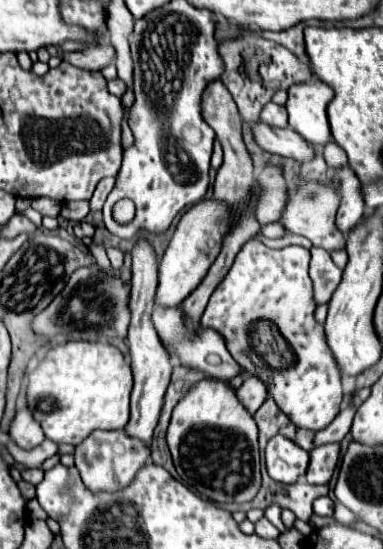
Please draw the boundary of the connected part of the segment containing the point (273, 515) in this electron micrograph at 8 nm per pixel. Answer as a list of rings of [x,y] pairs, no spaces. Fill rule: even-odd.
[[[272,505],[272,507],[266,509],[266,519],[268,519],[270,523],[274,523],[280,533],[286,533],[286,531],[288,531],[288,529],[284,527],[282,519],[280,519],[280,507],[278,507],[278,505]]]

